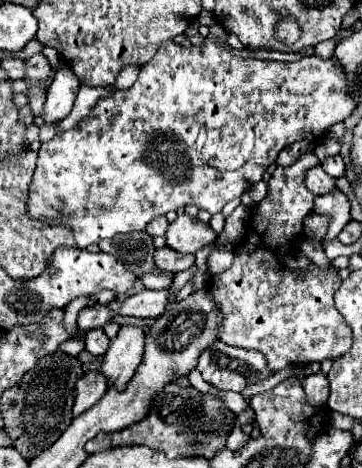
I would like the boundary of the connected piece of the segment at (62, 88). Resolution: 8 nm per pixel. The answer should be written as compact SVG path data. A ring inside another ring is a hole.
M60 67L56 71L54 81L46 93L46 103L42 111L44 123L58 123L72 111L72 103L76 99L78 87L80 87L80 81L72 73L72 69Z

